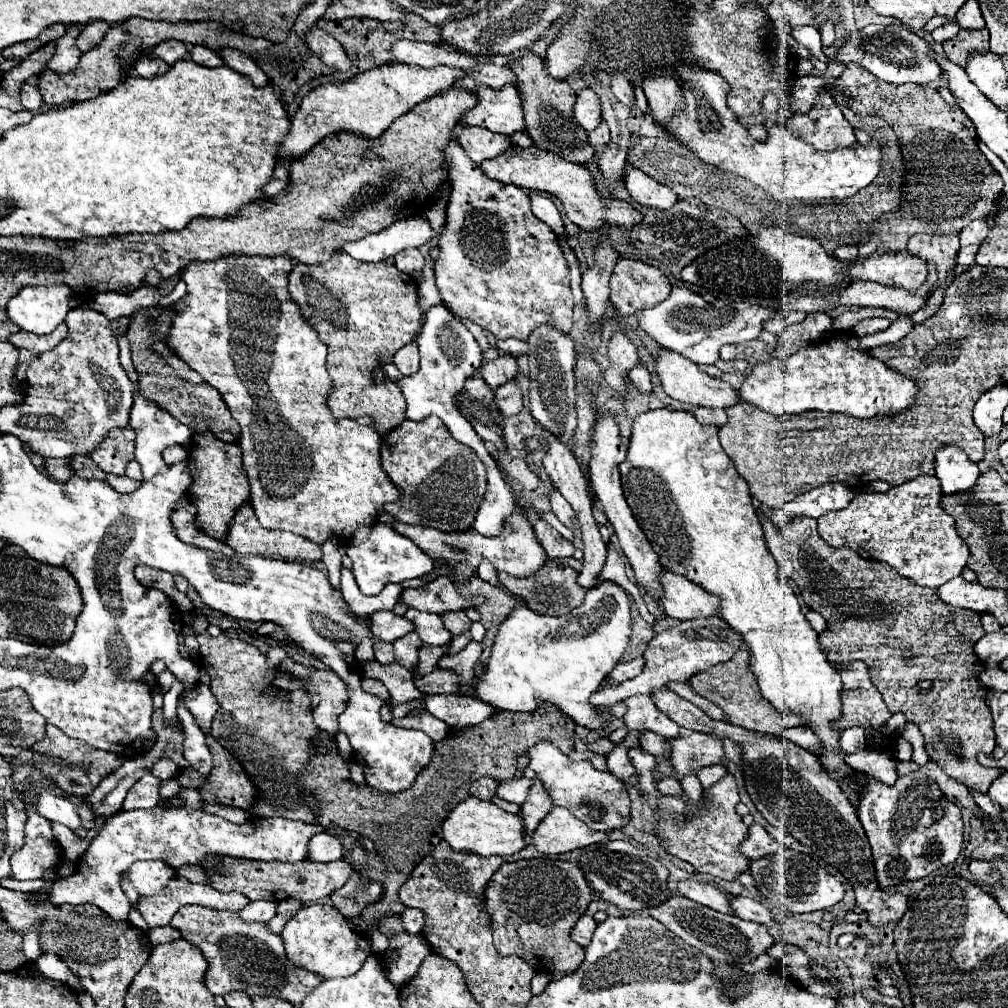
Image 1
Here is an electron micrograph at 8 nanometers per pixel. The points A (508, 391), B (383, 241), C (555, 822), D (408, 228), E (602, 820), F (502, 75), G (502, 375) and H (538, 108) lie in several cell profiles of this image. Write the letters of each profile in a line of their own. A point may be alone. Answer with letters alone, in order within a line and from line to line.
A
B D
C
E
F
G
H

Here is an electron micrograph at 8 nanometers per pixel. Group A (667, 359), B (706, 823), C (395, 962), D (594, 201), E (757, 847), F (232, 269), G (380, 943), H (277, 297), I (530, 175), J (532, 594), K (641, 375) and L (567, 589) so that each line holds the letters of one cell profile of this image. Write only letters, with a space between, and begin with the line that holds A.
A
B
C
D I
E
F H
G
J L
K

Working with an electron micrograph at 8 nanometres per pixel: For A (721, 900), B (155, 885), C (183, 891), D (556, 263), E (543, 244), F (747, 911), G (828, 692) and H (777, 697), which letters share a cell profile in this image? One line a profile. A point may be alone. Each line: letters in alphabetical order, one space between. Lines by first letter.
A
B
C
D E
F
G H

